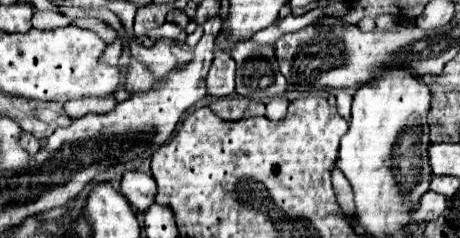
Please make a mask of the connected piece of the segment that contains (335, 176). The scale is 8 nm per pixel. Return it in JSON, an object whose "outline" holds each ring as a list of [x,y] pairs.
{"outline":[[[340,169],[332,171],[332,183],[334,183],[334,193],[338,199],[340,209],[344,211],[346,219],[354,219],[354,195],[352,195],[352,187],[348,185],[348,179],[344,177],[344,173]]]}

